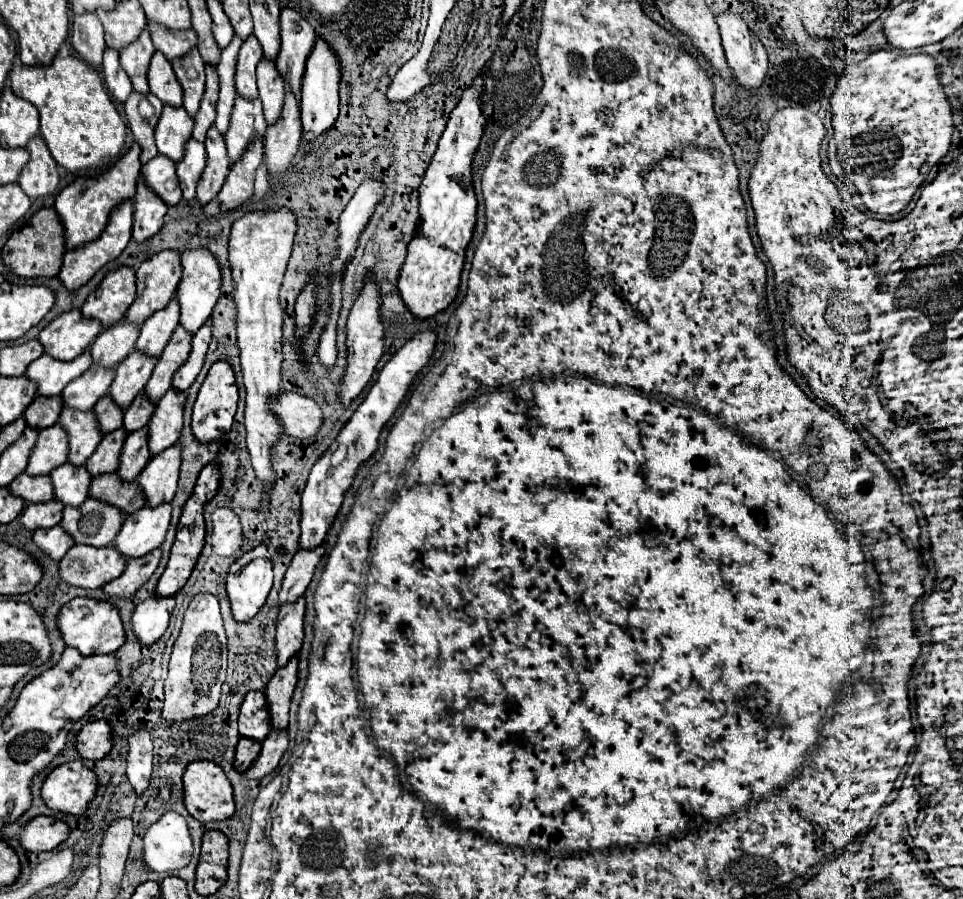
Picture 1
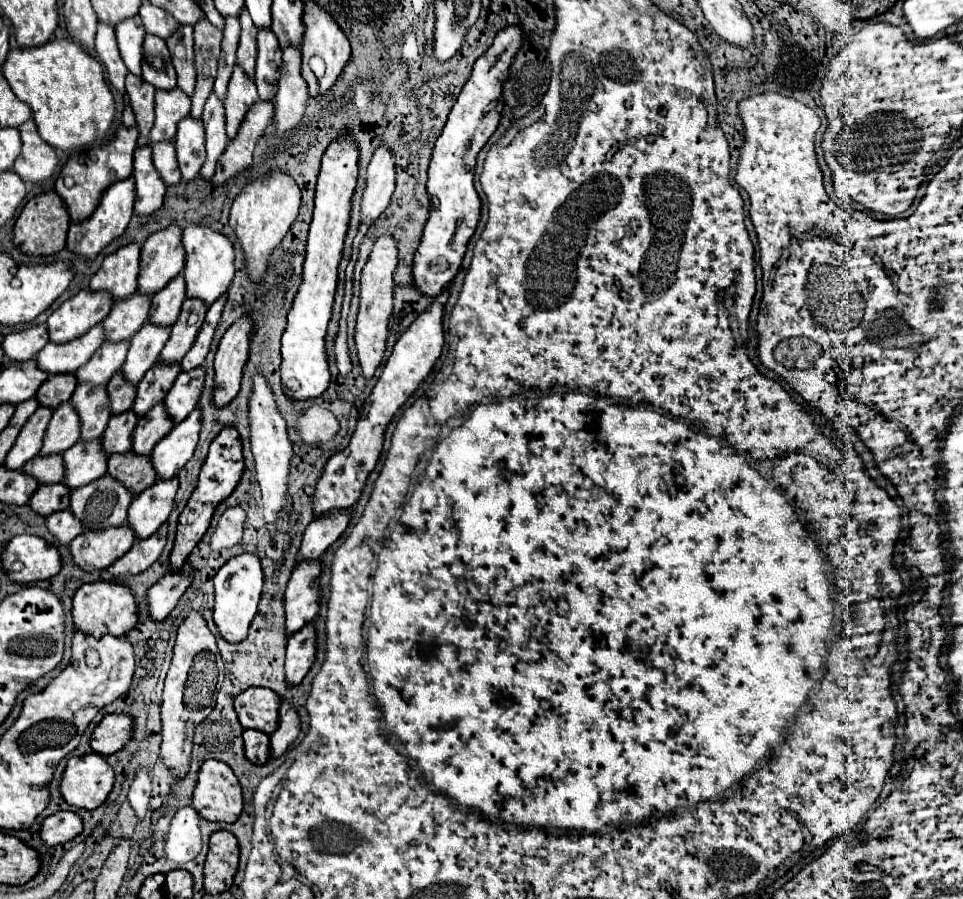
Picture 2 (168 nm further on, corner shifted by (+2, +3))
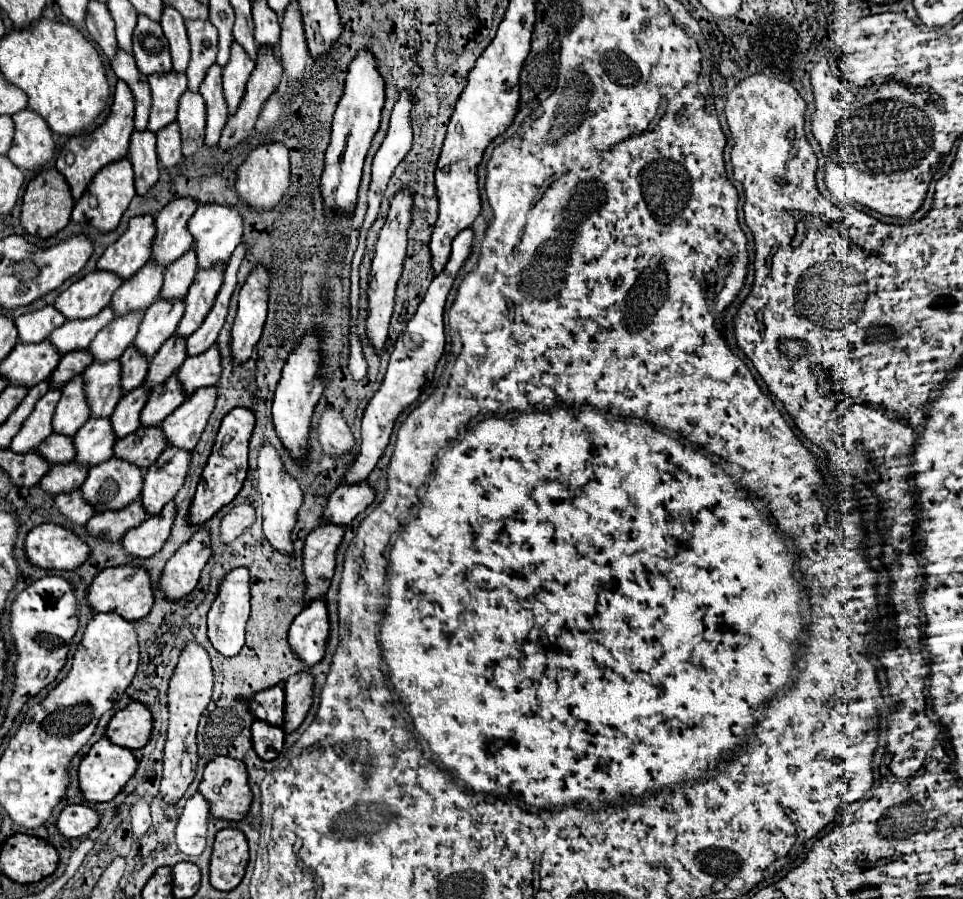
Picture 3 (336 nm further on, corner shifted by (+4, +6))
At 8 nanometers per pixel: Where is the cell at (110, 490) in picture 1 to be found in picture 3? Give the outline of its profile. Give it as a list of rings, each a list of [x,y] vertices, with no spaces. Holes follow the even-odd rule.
[[[141,428],[115,444],[115,458],[147,470],[167,448],[167,440],[159,428]]]

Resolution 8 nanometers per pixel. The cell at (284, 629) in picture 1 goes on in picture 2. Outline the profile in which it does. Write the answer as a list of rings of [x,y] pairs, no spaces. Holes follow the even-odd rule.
[[[305,559],[299,561],[293,569],[293,575],[285,593],[285,611],[287,611],[287,633],[293,635],[303,625],[311,623],[319,613],[319,577],[321,577],[321,561]]]

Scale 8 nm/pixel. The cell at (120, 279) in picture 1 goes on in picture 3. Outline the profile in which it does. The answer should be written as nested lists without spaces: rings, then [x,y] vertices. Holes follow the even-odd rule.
[[[153,216],[133,218],[129,222],[127,232],[103,252],[103,256],[97,262],[97,270],[113,272],[123,280],[129,280],[149,262],[153,236]]]

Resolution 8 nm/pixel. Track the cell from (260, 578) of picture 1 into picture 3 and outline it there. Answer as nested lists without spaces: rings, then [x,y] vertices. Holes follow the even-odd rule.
[[[241,566],[241,568],[233,568],[231,572],[227,572],[221,580],[217,598],[211,604],[209,616],[207,616],[209,640],[215,646],[215,650],[221,652],[223,656],[235,656],[245,644],[245,624],[249,618],[249,598],[251,598],[249,568]]]

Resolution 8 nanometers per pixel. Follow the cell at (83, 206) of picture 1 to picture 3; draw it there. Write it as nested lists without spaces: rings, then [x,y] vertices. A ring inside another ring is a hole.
[[[117,82],[117,88],[115,88],[115,100],[113,100],[113,106],[111,106],[111,112],[105,120],[103,126],[99,126],[95,132],[91,132],[89,136],[75,136],[71,138],[67,144],[65,144],[65,154],[59,154],[57,158],[57,170],[65,176],[69,188],[71,188],[71,194],[73,194],[73,200],[79,200],[83,196],[83,192],[87,190],[87,186],[91,184],[93,176],[107,164],[113,164],[115,160],[123,160],[127,158],[127,150],[129,150],[129,138],[133,134],[133,94],[129,90],[129,86],[125,82]],[[67,152],[71,152],[75,156],[75,162],[69,166],[65,162],[65,156]]]

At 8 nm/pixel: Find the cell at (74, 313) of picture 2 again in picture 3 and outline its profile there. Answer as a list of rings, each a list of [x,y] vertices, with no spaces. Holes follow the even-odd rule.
[[[95,270],[61,292],[55,300],[55,310],[59,310],[65,320],[97,316],[111,302],[113,292],[121,286],[121,282],[123,280],[117,274]]]

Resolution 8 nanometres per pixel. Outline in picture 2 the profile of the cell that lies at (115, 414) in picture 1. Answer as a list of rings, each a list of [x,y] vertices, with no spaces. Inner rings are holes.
[[[117,371],[115,377],[111,377],[111,381],[107,383],[107,391],[109,391],[113,415],[123,413],[123,411],[133,407],[133,401],[135,401],[135,395],[137,395],[137,387],[131,385],[129,381],[125,381],[123,371]]]

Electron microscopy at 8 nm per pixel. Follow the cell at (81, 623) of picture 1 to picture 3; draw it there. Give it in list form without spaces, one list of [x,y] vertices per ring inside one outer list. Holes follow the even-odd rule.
[[[117,566],[117,568],[105,568],[89,586],[87,590],[87,602],[93,612],[117,612],[121,618],[135,622],[149,614],[153,606],[153,592],[151,582],[145,572],[145,568],[139,566]]]

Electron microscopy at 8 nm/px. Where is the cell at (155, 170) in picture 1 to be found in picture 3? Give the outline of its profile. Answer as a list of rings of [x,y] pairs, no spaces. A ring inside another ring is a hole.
[[[177,122],[157,132],[157,154],[163,168],[171,168],[181,160],[181,136]]]

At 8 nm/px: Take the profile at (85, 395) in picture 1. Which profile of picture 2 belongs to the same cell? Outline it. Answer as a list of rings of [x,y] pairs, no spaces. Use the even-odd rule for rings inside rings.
[[[105,341],[95,353],[93,357],[81,365],[75,375],[77,381],[89,381],[93,385],[105,385],[113,373],[117,373],[127,357],[127,349],[129,349],[129,341],[119,341],[119,343],[111,343]]]

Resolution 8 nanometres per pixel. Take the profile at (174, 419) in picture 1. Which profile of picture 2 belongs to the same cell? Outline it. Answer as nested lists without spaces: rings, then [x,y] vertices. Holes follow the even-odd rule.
[[[201,365],[191,371],[179,373],[179,377],[175,379],[173,387],[165,397],[165,405],[173,421],[187,417],[187,413],[197,407],[203,385],[205,385],[205,369]]]

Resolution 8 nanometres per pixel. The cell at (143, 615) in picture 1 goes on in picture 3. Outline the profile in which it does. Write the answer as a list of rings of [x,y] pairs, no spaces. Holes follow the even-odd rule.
[[[199,530],[165,564],[165,570],[163,570],[161,582],[159,582],[159,590],[163,592],[165,600],[177,602],[183,596],[187,596],[197,586],[199,574],[201,574],[205,562],[209,560],[209,556],[211,556],[209,532]]]

